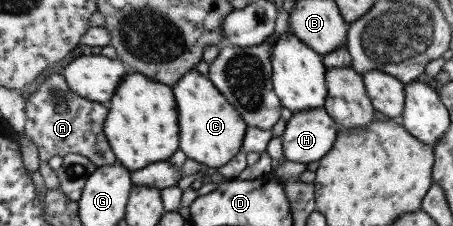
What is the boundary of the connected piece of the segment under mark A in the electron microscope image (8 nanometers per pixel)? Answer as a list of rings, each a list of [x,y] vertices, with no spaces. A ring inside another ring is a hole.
[[[52,73],[39,81],[33,92],[26,94],[24,113],[27,120],[22,132],[37,147],[40,163],[47,163],[51,157],[63,157],[67,153],[77,153],[86,157],[96,166],[113,165],[114,153],[103,135],[103,122],[107,116],[107,107],[101,107],[97,101],[89,101],[69,91],[65,77]]]

